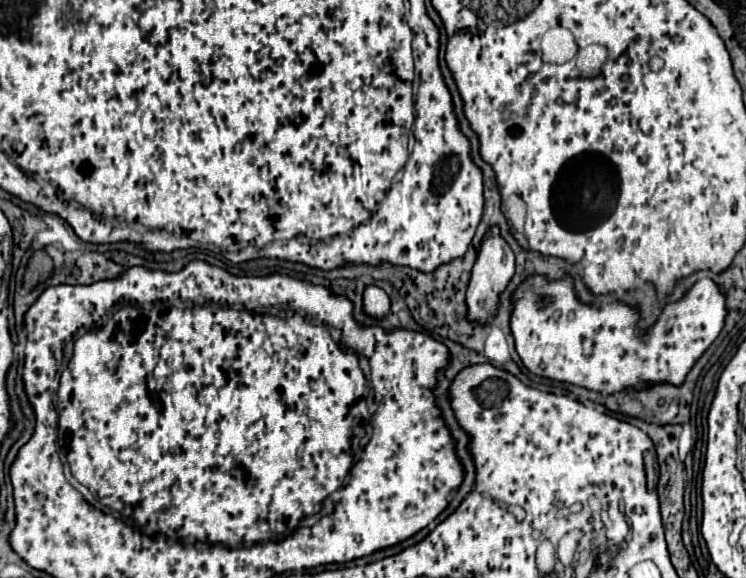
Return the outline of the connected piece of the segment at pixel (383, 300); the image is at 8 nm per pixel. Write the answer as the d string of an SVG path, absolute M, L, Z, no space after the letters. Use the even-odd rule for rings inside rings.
M368 286L364 292L364 310L374 318L382 318L390 310L388 294L378 286Z

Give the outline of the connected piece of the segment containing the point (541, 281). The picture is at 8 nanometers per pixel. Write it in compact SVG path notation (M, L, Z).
M534 274L512 292L510 328L518 346L518 356L532 374L568 382L600 394L614 394L622 390L644 390L644 386L656 386L660 382L682 386L696 360L718 338L724 328L726 314L726 294L712 278L702 278L692 284L678 302L666 304L660 318L646 330L646 334L638 334L640 310L636 310L636 306L614 302L614 306L592 308L576 298L574 280L570 276L564 276L562 280L548 280L544 274Z

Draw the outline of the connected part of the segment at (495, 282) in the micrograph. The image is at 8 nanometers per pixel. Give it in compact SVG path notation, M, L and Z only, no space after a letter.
M492 226L492 230L488 230L488 234L484 234L484 238L480 242L480 254L476 258L476 266L472 268L470 286L466 292L468 318L478 320L482 324L492 322L492 318L496 314L496 306L498 306L498 294L508 286L512 276L514 276L512 248L508 246L508 242L504 242L504 238L500 238L500 228Z

